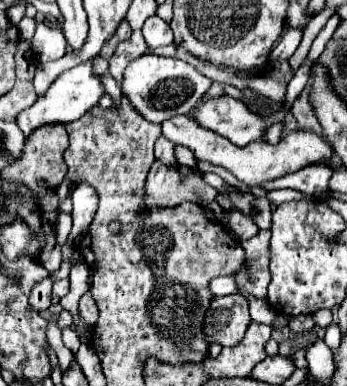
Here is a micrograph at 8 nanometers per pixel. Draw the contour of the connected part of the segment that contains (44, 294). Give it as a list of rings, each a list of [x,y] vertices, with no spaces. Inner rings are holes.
[[[46,278],[38,282],[38,286],[34,286],[30,294],[30,306],[34,310],[48,310],[50,304],[52,304],[52,280]]]

